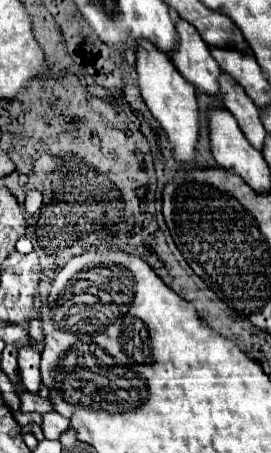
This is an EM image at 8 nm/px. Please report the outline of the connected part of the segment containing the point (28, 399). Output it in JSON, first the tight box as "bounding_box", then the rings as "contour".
{"bounding_box":[19,379,53,413],"contour":[[[19,379],[19,387],[21,387],[21,411],[23,413],[47,413],[47,411],[53,411],[53,407],[49,405],[49,399],[41,399],[39,395],[33,395],[29,393],[25,387],[23,387],[23,381]]]}

